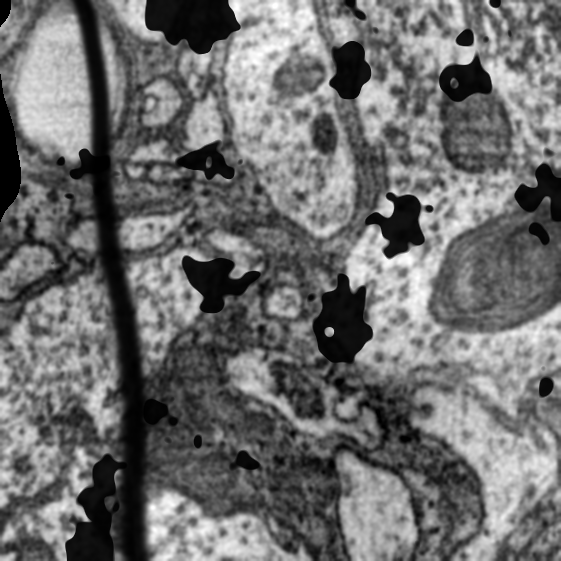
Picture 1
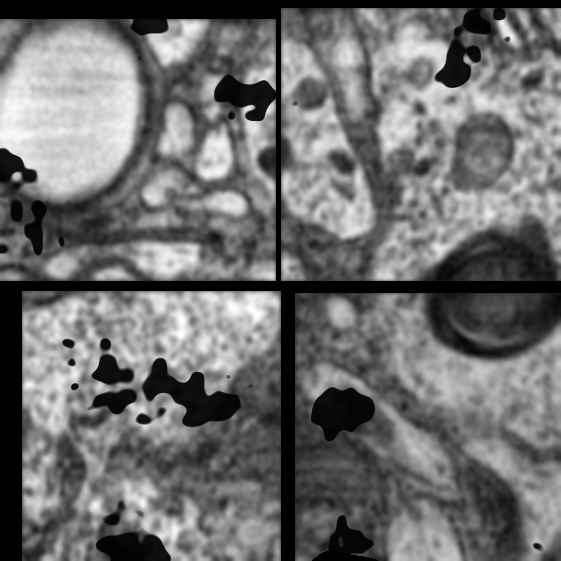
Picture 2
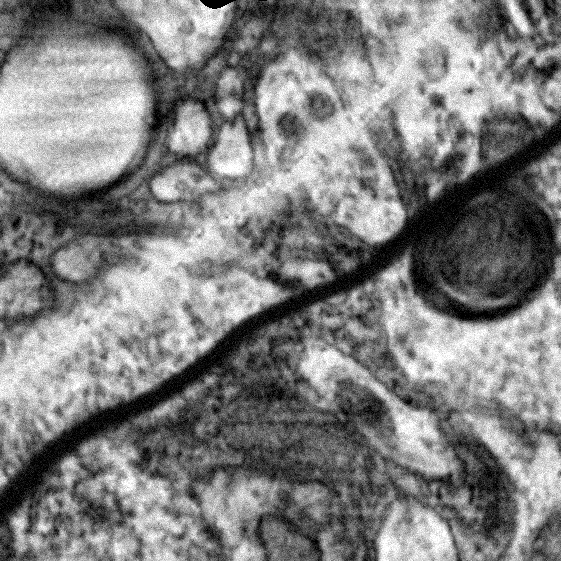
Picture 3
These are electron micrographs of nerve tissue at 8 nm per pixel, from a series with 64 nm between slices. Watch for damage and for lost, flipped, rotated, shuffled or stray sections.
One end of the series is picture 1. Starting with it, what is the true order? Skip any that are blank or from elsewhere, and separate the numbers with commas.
1, 2, 3

